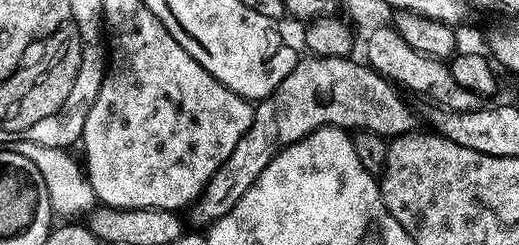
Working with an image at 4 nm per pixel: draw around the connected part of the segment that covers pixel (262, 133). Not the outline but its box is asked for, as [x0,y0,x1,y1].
[190,55,417,227]

